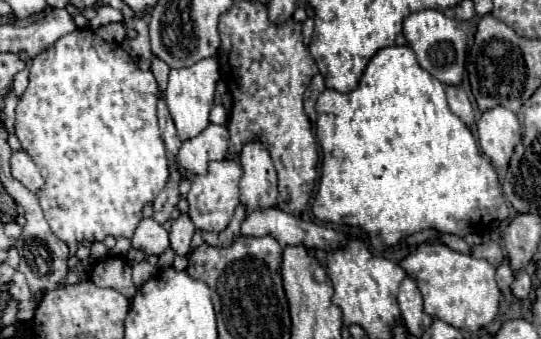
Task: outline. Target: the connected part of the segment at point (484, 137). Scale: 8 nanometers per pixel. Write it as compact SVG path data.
M503 106L483 112L477 120L479 148L495 168L505 170L515 146L521 142L521 124L513 112Z

